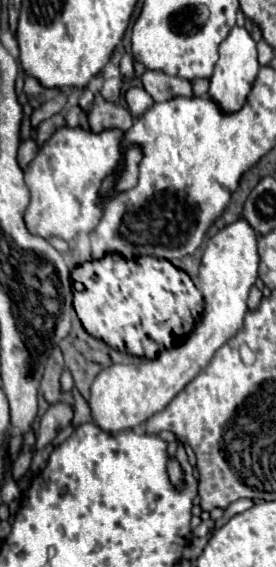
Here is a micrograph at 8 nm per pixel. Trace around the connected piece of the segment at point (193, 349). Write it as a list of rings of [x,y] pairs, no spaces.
[[[236,220],[234,224],[222,228],[216,236],[208,240],[198,272],[198,288],[204,298],[204,312],[200,316],[200,322],[188,334],[188,340],[184,344],[162,350],[154,360],[144,358],[138,366],[112,364],[104,368],[96,376],[92,384],[92,396],[88,400],[96,426],[108,432],[120,432],[136,428],[156,412],[164,410],[166,404],[202,368],[208,366],[214,352],[242,328],[244,314],[248,312],[248,290],[254,286],[258,278],[260,258],[256,252],[256,244],[258,236],[246,220]]]

